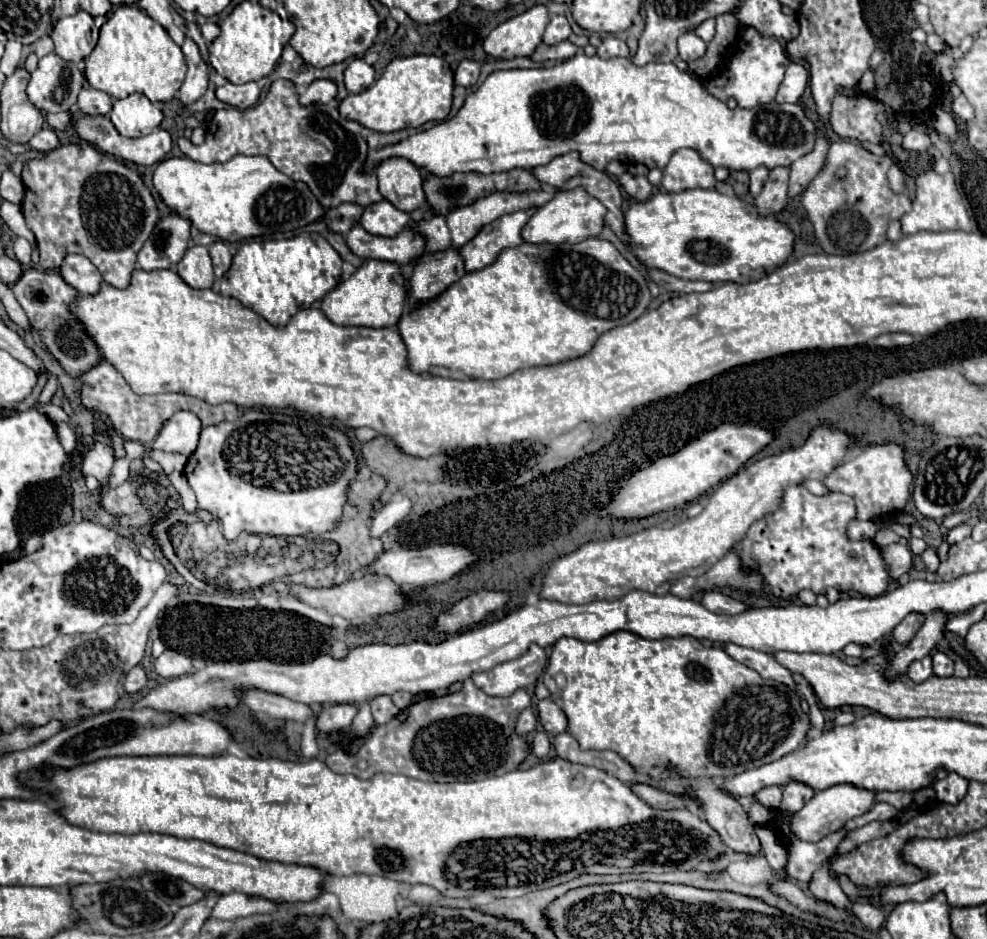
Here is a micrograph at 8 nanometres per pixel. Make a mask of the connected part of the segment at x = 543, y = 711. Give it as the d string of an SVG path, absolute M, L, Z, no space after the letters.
M550 698L538 702L538 720L542 722L544 730L552 736L556 736L568 728L568 720L566 720L564 712Z

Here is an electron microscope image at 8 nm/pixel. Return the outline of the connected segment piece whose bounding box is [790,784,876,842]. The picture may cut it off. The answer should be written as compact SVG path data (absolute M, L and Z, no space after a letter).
M852 784L830 786L826 790L816 792L812 796L812 800L800 812L794 814L794 820L792 820L790 828L800 840L818 842L818 840L822 840L822 836L828 836L828 834L840 830L848 820L868 812L874 806L874 796L876 796L876 792L866 790L866 788L858 788L858 786L852 786Z

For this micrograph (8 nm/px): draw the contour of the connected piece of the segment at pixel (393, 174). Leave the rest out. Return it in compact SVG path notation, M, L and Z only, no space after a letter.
M398 156L386 158L376 166L376 176L380 194L396 208L412 212L426 202L422 192L422 176L410 160Z

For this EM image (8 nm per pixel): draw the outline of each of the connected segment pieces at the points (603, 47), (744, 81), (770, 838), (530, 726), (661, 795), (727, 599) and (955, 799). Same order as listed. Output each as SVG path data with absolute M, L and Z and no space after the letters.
M606 36L602 40L602 44L598 46L598 56L604 60L616 58L616 56L628 56L628 46L624 40L620 40L616 36Z
M742 26L732 54L722 64L720 72L714 78L704 82L704 88L708 94L712 94L722 102L726 102L728 98L734 98L738 106L754 108L758 104L768 104L774 100L788 64L790 64L790 58L786 56L784 48L776 38L762 36L752 26Z
M756 826L756 836L760 838L762 842L762 848L764 848L764 856L768 860L768 864L778 872L786 866L786 858L788 858L788 852L786 848L776 840L774 832L766 826Z
M526 708L526 710L518 716L516 734L518 734L518 736L528 736L534 728L536 728L536 716L534 716L532 708Z
M634 784L632 790L642 796L642 800L646 800L650 806L654 808L688 808L688 798L682 798L682 796L674 796L674 794L668 794L668 792L662 792L654 786L648 786L648 784Z
M708 590L702 594L702 604L716 612L716 614L728 614L728 616L734 616L734 614L742 614L744 610L748 610L750 606L746 602L740 602L720 590Z
M950 772L944 780L938 780L934 784L934 790L936 790L936 796L940 802L946 802L946 804L958 804L966 792L968 792L968 780Z

